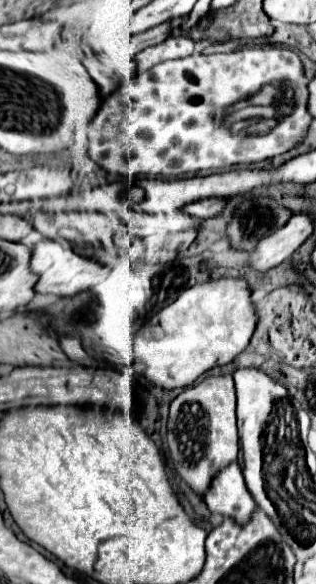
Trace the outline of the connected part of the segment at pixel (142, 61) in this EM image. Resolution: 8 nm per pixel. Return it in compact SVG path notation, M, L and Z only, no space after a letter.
M187 35L169 37L159 45L153 45L137 55L137 69L139 73L151 69L157 63L163 63L167 59L183 59L195 51L195 41Z

